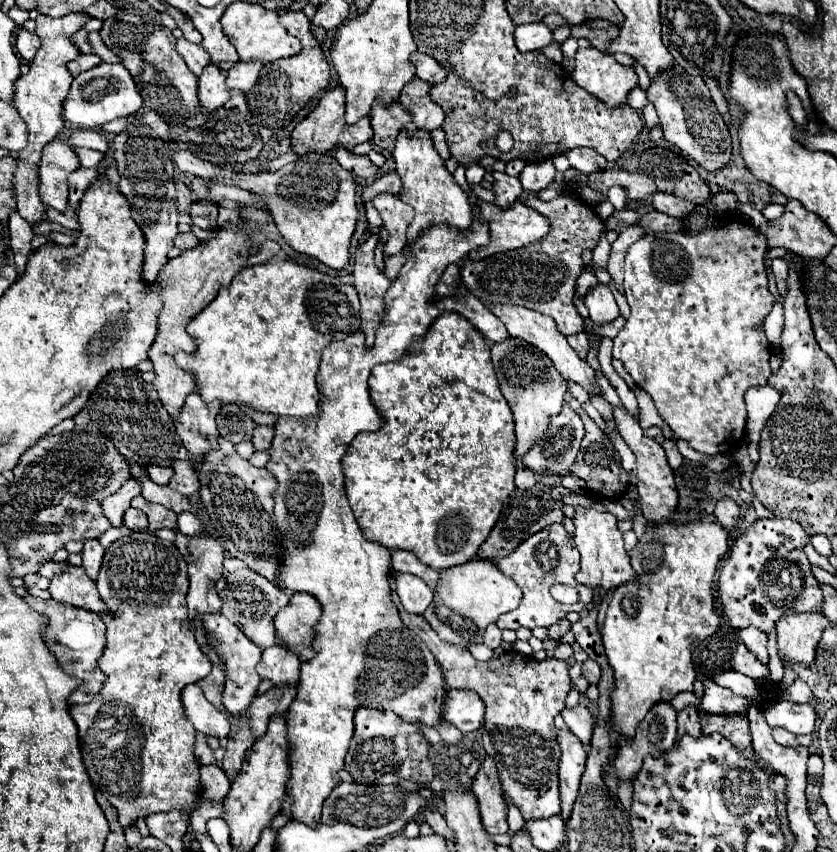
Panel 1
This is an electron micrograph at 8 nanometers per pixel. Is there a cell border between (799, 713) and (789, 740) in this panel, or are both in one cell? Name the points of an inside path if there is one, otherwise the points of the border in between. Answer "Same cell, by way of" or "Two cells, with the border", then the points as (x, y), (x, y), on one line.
Two cells, with the border (771, 727), (780, 727), (788, 730), (788, 732), (792, 732), (792, 734), (797, 735)

